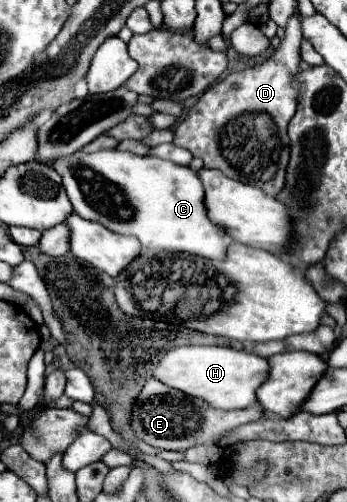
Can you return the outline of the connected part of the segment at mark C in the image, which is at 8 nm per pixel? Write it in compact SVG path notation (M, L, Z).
M106 149L90 155L76 151L74 155L56 159L52 167L60 173L64 189L74 205L74 213L78 213L82 219L100 223L120 235L132 235L142 243L142 247L152 251L190 253L220 261L226 259L226 251L232 243L232 237L224 227L218 227L208 219L204 207L204 185L198 173L190 167L182 167L156 157L138 157L132 153L122 153L118 149Z

